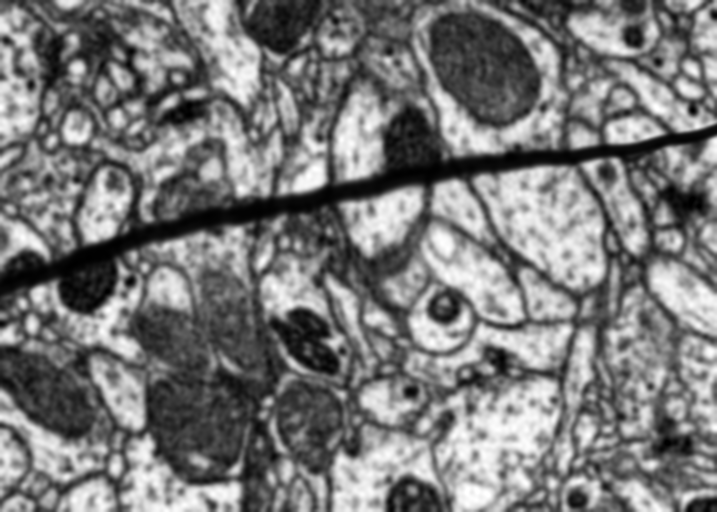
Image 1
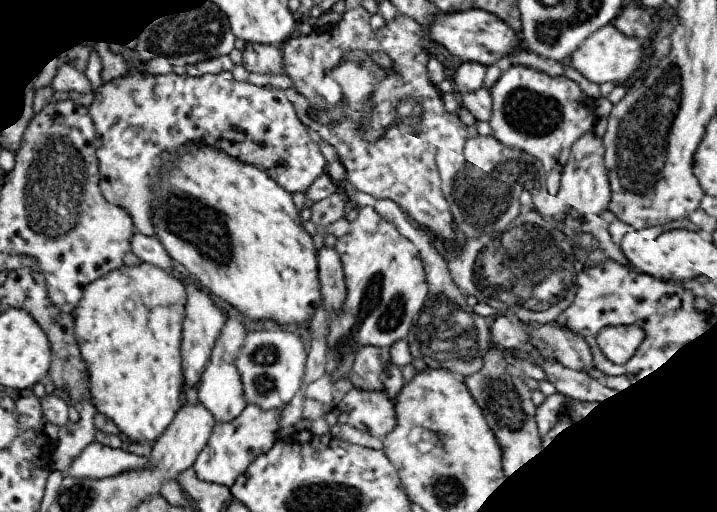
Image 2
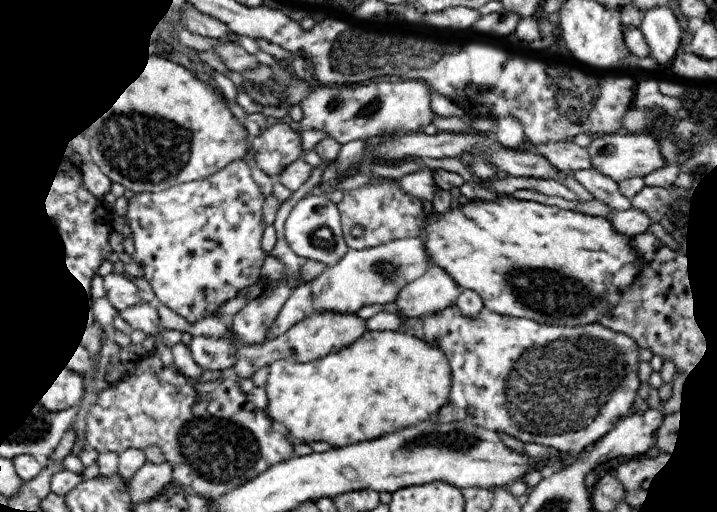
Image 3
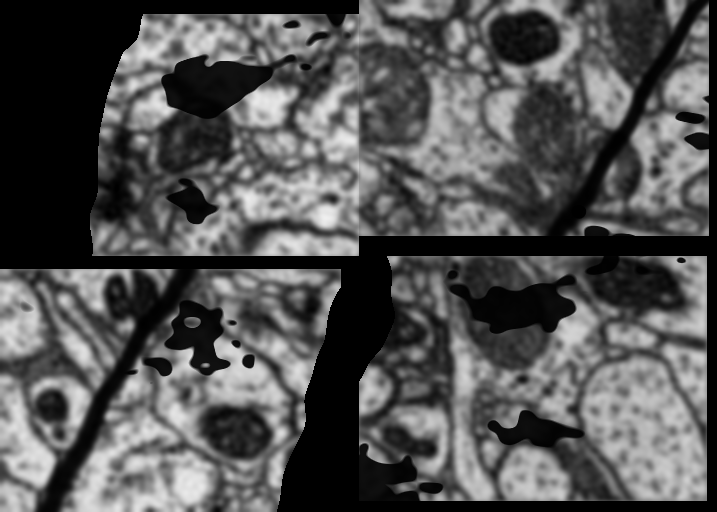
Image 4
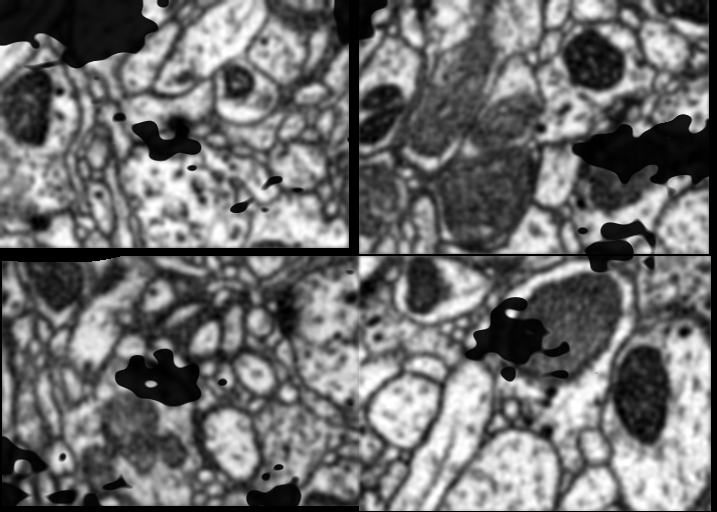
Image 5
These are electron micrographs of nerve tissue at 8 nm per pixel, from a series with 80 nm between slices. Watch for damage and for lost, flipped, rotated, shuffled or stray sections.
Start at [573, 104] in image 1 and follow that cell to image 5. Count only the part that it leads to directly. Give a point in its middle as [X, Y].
[384, 330]

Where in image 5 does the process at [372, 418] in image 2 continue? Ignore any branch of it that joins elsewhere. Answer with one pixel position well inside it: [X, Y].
[300, 167]

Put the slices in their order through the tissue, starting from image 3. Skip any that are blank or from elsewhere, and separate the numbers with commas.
3, 5, 1, 4, 2

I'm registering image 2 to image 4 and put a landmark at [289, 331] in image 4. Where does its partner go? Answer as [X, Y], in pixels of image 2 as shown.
[537, 427]

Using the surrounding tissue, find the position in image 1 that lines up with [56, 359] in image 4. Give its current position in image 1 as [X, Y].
[397, 293]

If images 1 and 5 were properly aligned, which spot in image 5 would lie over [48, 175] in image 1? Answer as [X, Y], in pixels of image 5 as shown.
[292, 423]

